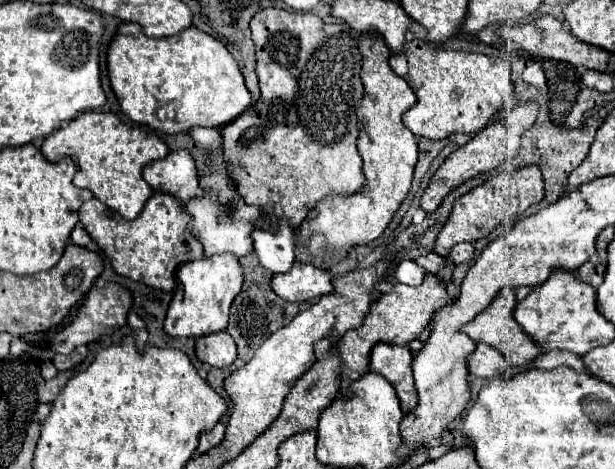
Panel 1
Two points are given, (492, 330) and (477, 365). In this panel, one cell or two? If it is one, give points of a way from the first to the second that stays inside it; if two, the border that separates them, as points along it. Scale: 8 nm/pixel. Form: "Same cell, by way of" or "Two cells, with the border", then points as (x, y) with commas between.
Two cells, with the border (476, 343), (485, 343), (496, 348), (501, 352), (502, 357), (507, 359), (510, 366)

